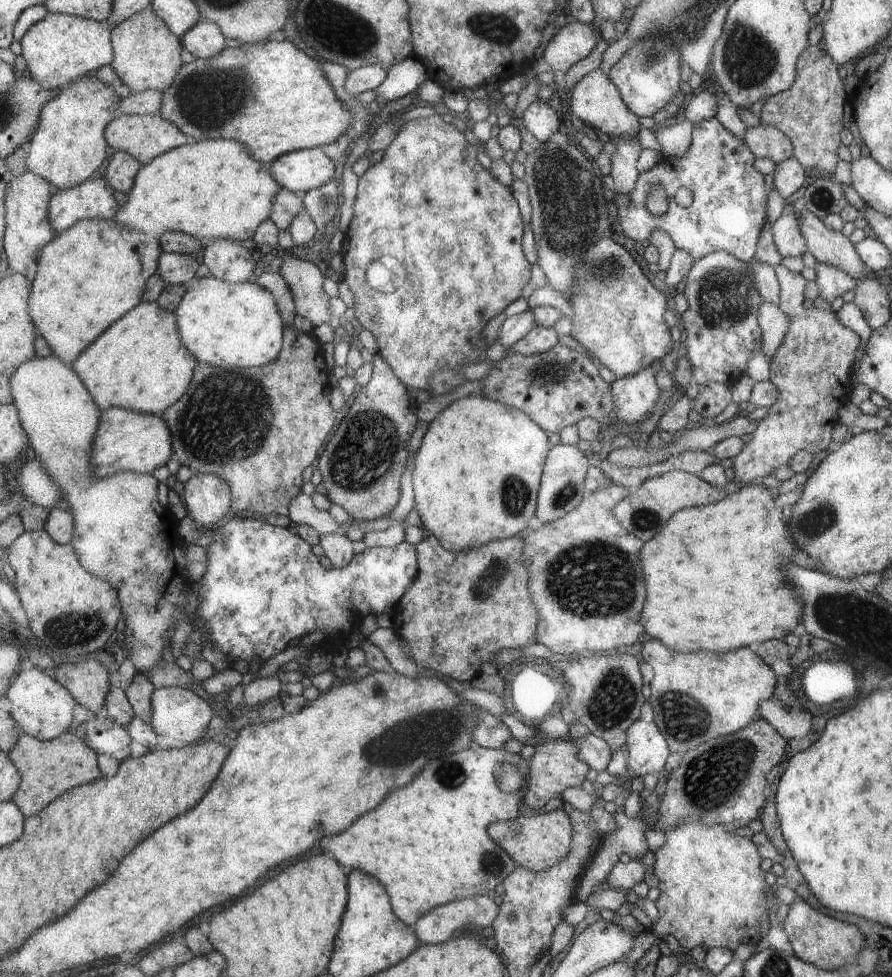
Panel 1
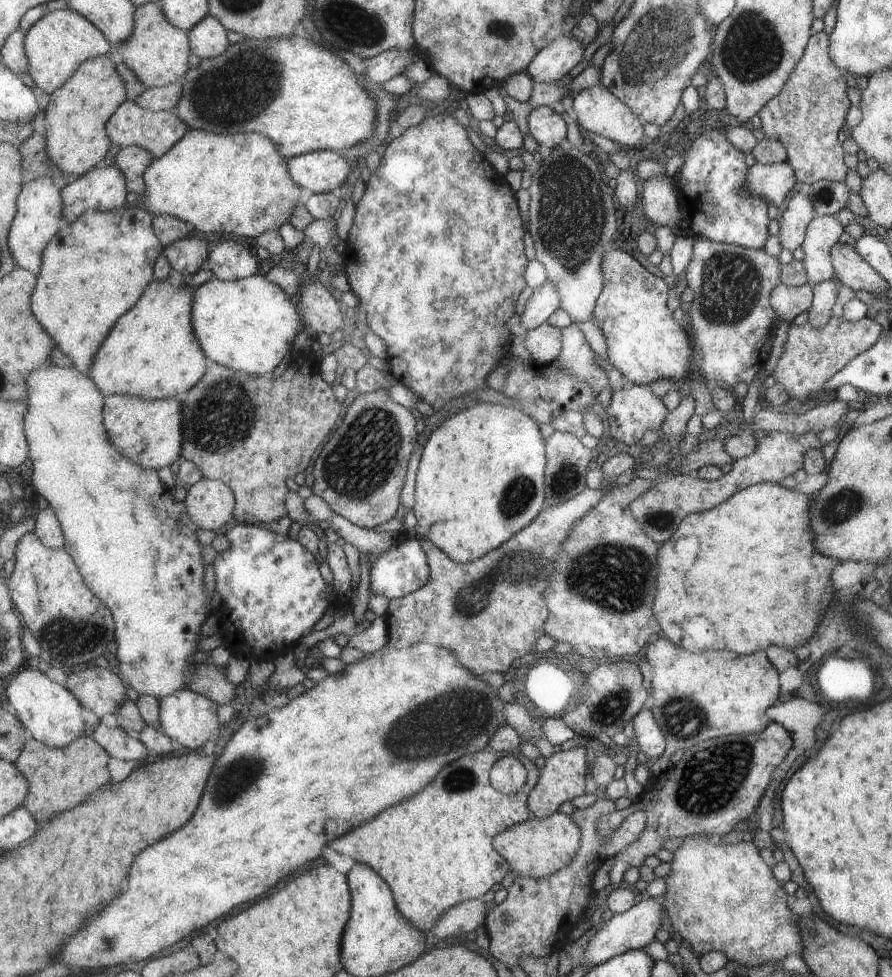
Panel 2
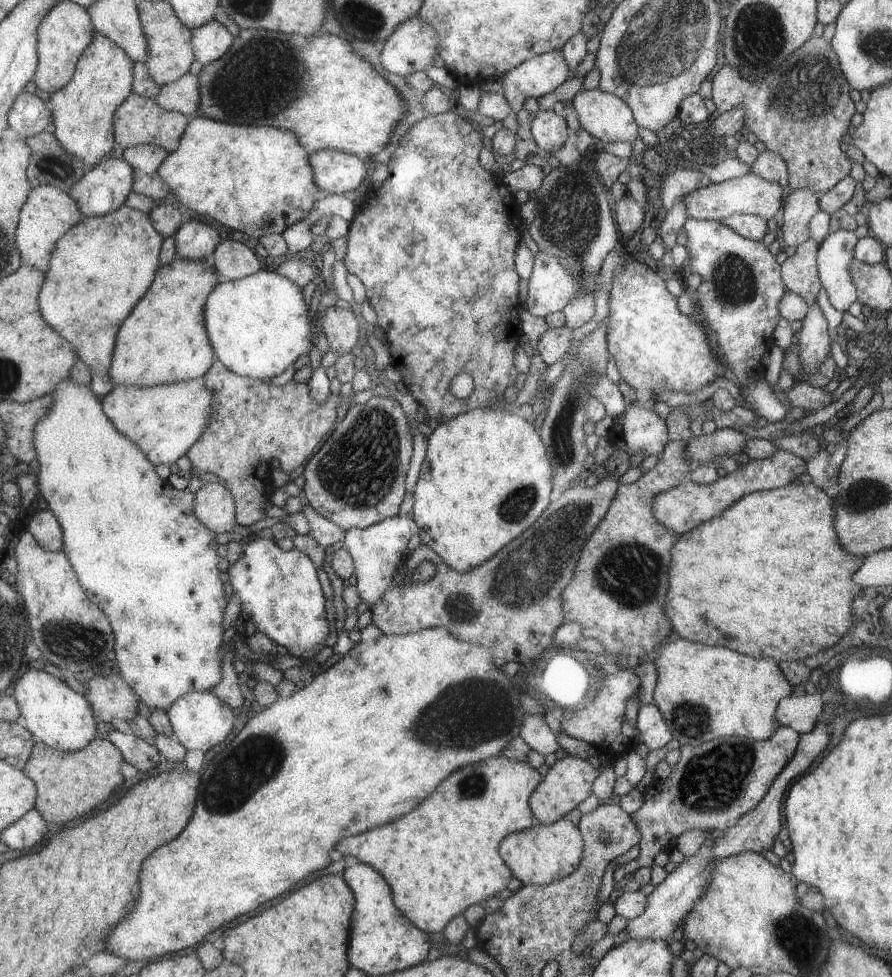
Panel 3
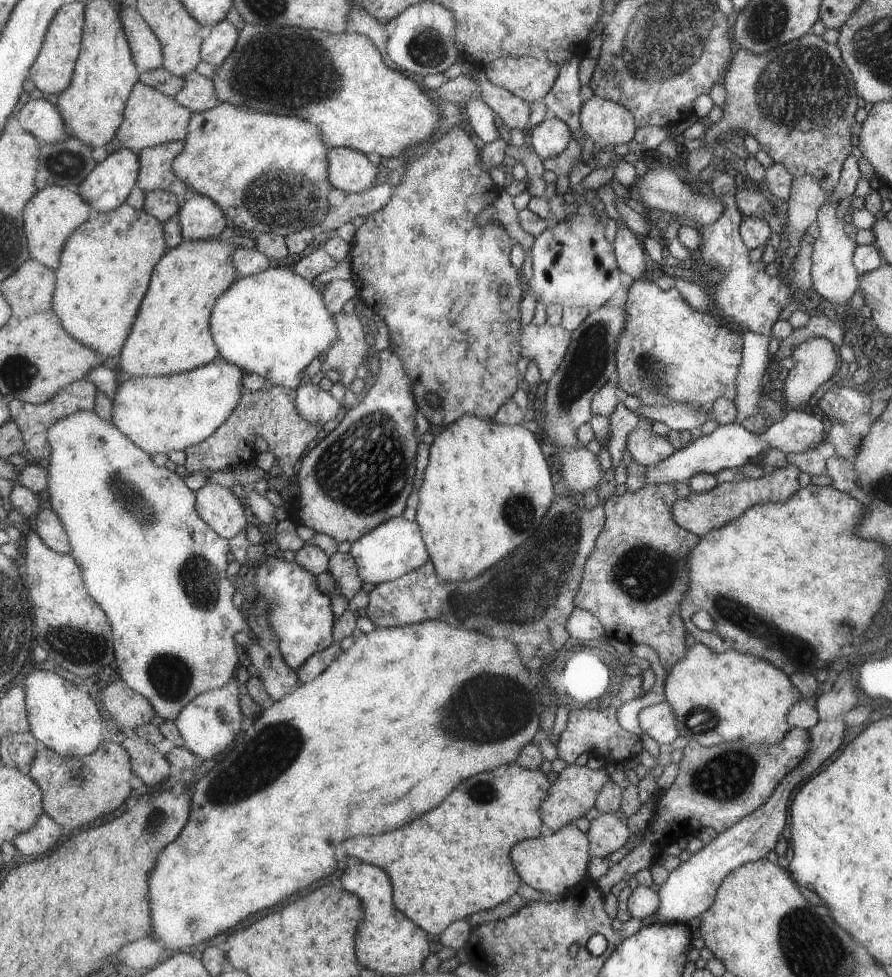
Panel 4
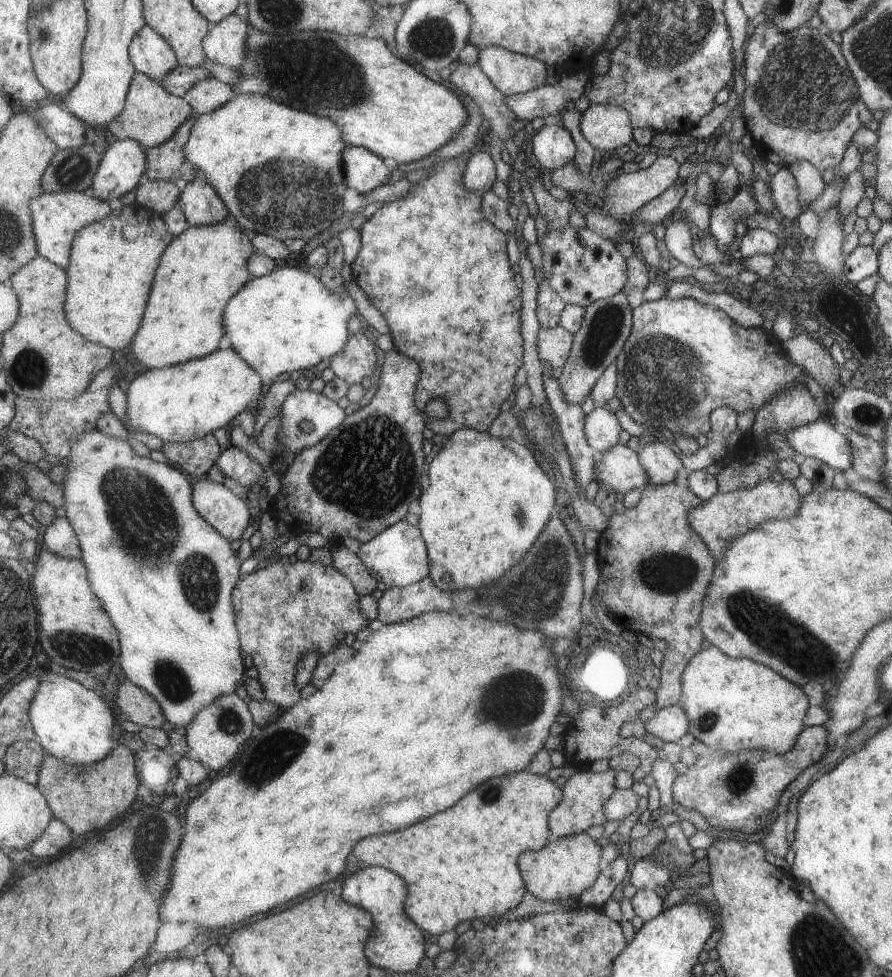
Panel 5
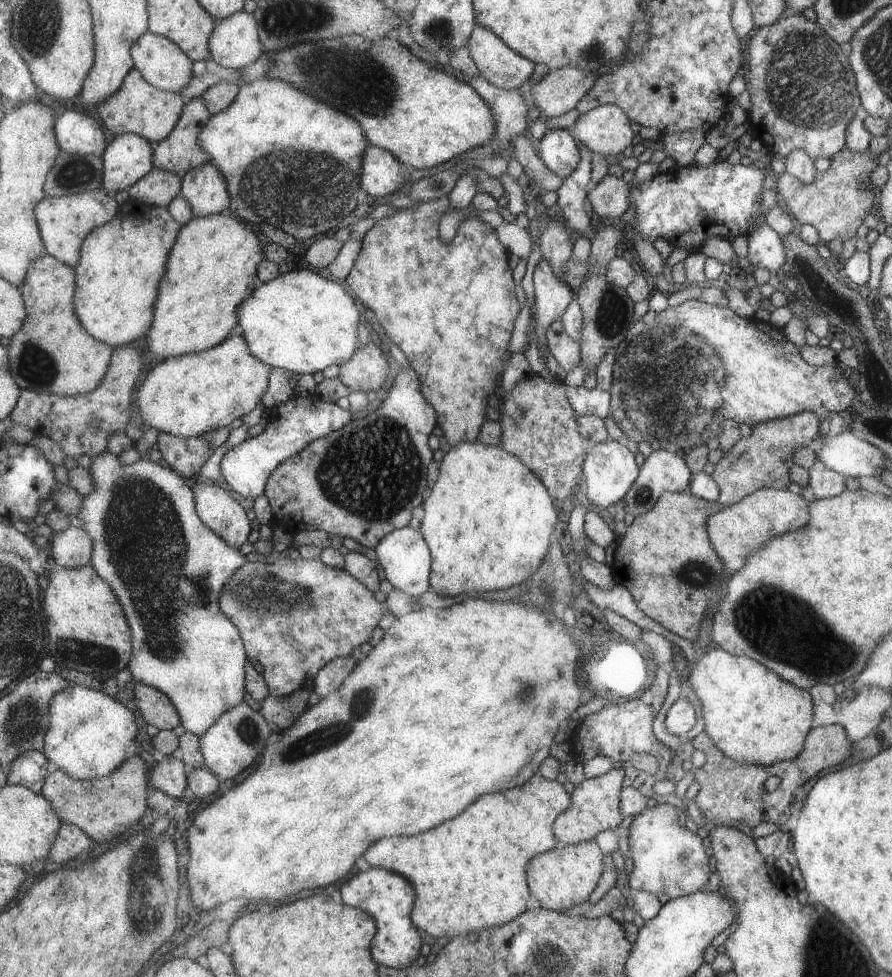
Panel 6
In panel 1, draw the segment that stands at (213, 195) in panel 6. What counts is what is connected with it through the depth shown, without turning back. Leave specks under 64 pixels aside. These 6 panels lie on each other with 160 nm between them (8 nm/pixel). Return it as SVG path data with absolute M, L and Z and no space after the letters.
M163 251L160 256L158 272L167 284L186 284L199 270L197 258L190 254L168 253Z

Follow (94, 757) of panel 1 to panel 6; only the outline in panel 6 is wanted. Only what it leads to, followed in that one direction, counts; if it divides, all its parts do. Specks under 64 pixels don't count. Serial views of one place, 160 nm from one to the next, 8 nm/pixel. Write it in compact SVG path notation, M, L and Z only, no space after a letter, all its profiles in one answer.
M132 753L123 766L102 779L74 779L65 771L54 768L41 793L55 804L63 823L78 826L97 843L104 843L121 836L129 826L145 816L150 786L150 773L145 760Z

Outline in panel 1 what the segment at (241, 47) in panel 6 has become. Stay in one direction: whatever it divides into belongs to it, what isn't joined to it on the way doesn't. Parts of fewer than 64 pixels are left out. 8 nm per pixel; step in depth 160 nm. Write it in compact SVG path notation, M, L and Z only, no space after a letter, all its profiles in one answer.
M200 20L187 34L184 34L182 45L197 59L208 59L218 55L225 48L225 33L217 22Z

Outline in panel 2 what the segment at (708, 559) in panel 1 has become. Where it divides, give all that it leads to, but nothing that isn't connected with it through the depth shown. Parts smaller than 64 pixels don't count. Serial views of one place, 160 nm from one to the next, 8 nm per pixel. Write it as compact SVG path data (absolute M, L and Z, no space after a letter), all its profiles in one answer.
M755 483L717 507L686 514L670 535L671 540L659 546L657 556L659 588L655 588L655 620L659 620L663 637L694 653L719 649L750 655L769 646L792 651L806 644L821 626L829 598L835 591L831 590L830 572L839 564L838 560L813 550L811 502L813 496L778 483Z

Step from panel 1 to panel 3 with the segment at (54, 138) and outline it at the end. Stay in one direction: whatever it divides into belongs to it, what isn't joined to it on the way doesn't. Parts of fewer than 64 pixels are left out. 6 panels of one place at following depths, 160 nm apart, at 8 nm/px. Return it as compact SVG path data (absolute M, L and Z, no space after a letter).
M96 30L94 41L86 48L86 51L79 59L74 78L71 79L71 82L65 88L54 92L50 97L49 104L54 116L52 130L65 147L65 150L86 162L89 168L102 163L107 158L109 152L113 150L113 146L115 146L115 113L133 92L133 87L134 60L114 40Z

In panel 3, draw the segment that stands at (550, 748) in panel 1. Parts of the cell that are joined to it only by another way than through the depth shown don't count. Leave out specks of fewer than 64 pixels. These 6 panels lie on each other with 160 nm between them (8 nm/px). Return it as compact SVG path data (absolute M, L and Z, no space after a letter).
M566 754L564 758L548 768L543 780L534 788L530 796L530 811L534 812L537 823L550 825L556 820L565 818L565 814L585 800L593 791L593 782L598 778L601 767L593 768L587 759L577 758Z

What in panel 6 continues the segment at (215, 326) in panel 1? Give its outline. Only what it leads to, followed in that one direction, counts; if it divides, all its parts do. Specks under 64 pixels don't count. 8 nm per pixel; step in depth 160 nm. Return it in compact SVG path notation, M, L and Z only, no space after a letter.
M293 270L288 273L279 275L275 280L266 282L265 284L258 284L257 288L251 293L246 301L238 308L239 325L242 328L242 335L247 339L248 348L255 356L258 356L263 362L271 365L276 369L283 369L288 373L303 374L315 374L337 364L341 366L343 363L349 362L355 353L361 347L359 343L359 322L363 320L363 307L356 297L349 294L350 290L347 290L343 284L337 284L333 281L333 278L323 278L321 274L312 272L311 270Z

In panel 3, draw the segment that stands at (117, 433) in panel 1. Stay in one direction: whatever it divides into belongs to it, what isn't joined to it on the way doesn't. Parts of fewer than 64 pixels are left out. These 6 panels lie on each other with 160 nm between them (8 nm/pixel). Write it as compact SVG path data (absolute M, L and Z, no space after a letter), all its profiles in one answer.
M199 377L190 381L181 381L171 384L160 384L150 387L138 387L127 386L126 384L117 385L104 399L103 399L104 411L107 416L115 423L115 426L129 439L131 439L136 445L139 445L143 452L151 459L153 464L173 464L177 462L183 454L187 455L190 448L200 439L200 436L206 431L207 425L211 422L212 412L214 411L214 392L206 385L206 378Z

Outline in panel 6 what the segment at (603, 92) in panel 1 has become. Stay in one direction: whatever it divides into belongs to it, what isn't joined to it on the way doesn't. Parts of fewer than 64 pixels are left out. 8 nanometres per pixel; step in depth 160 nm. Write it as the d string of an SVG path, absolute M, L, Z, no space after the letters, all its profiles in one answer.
M610 104L579 113L568 130L581 145L601 156L621 154L633 138L633 130L625 126L625 113Z

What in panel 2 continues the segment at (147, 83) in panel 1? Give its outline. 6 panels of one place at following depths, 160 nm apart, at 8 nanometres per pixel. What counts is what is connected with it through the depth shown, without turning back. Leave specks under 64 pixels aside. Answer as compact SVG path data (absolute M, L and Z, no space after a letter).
M150 2L138 7L135 13L135 30L129 40L115 46L123 60L137 73L149 87L162 87L179 81L191 69L189 58L190 35L186 30L177 28L167 18L161 2Z

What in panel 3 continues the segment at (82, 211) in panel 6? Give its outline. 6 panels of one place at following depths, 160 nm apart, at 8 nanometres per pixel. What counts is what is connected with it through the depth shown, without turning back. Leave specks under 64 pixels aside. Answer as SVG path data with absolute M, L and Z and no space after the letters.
M53 185L34 187L27 204L20 212L20 223L16 232L23 263L39 267L46 273L59 239L84 219L79 203L68 193Z

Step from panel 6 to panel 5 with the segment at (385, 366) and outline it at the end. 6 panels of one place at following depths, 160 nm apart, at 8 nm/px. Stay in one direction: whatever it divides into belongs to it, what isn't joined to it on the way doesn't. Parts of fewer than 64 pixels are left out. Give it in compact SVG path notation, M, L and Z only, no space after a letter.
M364 332L350 334L347 346L330 359L330 367L335 376L346 380L351 387L374 376L373 372L377 368L375 345Z

